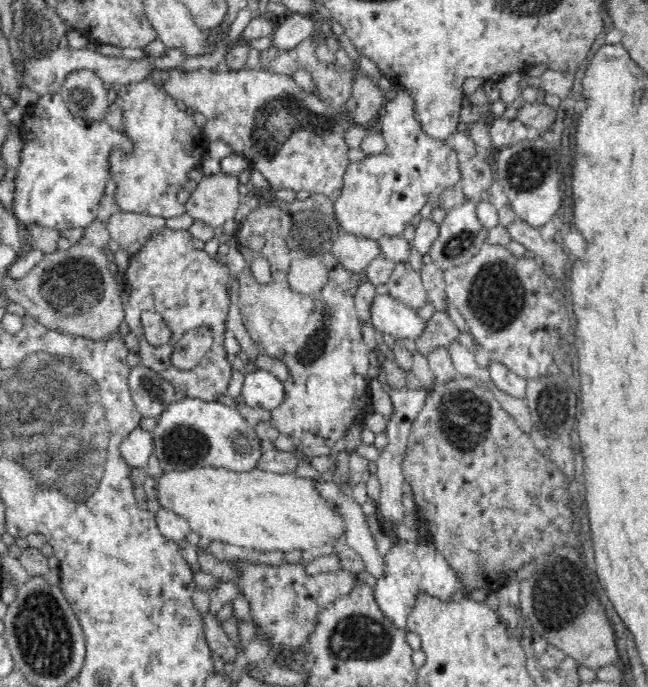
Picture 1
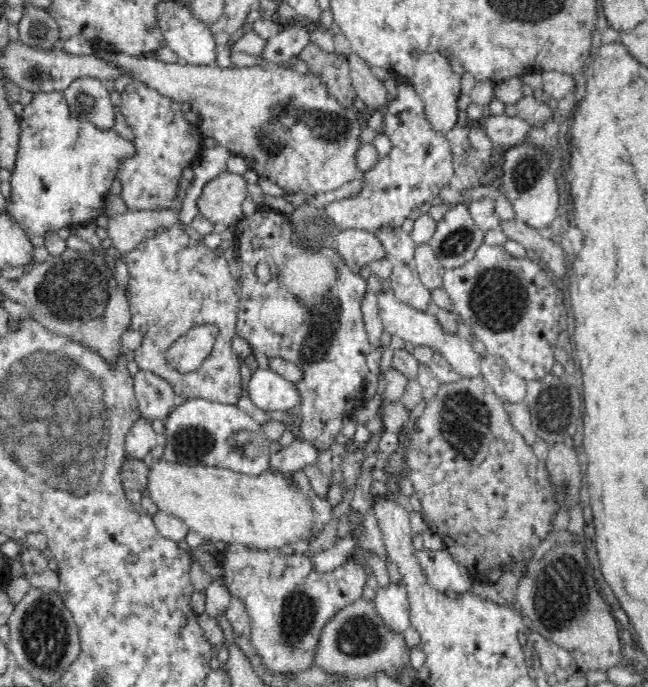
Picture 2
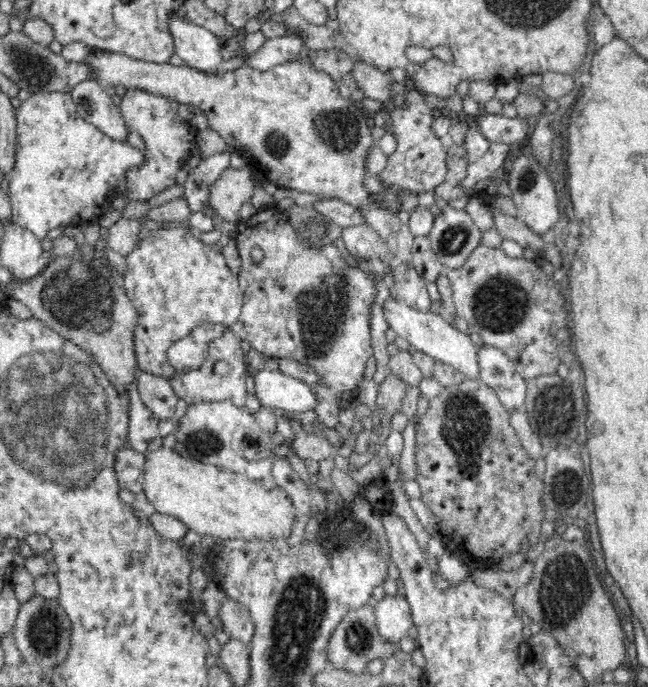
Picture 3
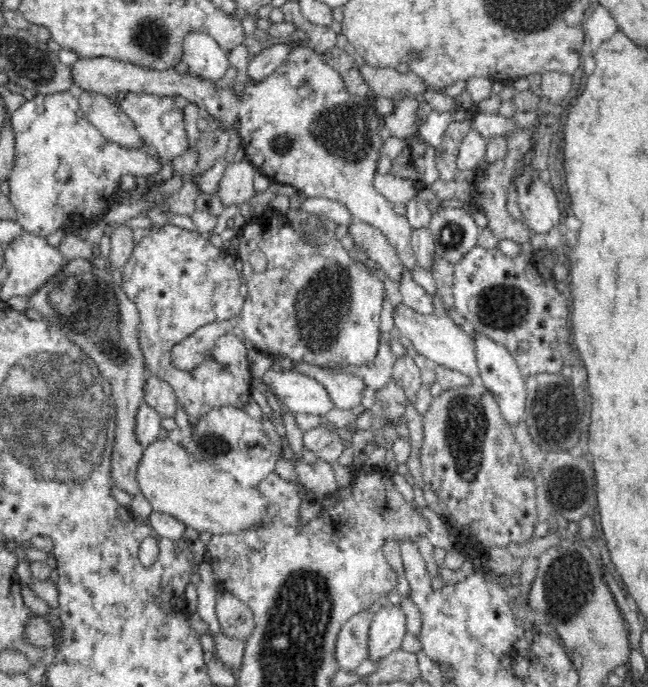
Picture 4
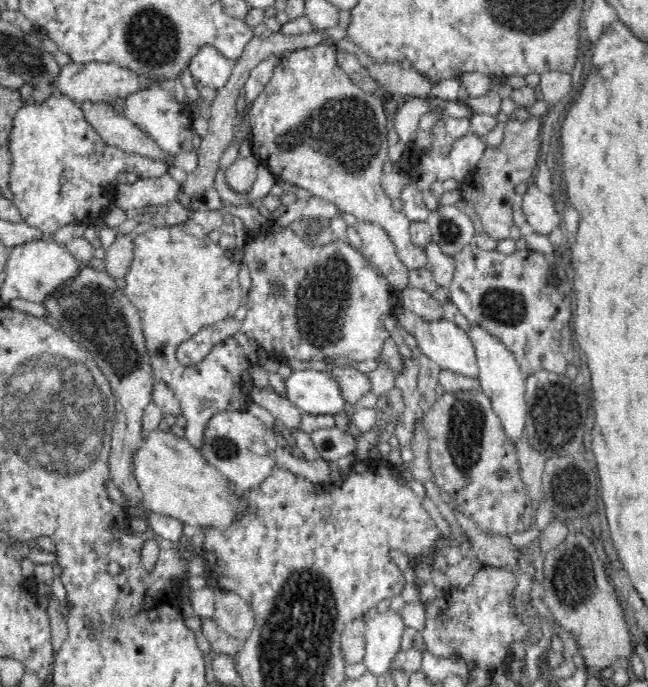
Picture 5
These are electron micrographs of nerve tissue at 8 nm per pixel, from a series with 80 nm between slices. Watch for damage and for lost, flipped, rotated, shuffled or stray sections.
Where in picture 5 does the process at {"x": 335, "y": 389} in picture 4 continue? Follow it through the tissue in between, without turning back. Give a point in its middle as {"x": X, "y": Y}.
{"x": 354, "y": 384}

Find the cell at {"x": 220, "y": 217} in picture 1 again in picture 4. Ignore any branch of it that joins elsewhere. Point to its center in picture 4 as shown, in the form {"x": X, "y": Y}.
{"x": 238, "y": 184}

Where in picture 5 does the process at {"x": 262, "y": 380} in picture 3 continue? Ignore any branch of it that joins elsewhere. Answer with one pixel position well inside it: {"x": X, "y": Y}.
{"x": 313, "y": 392}

